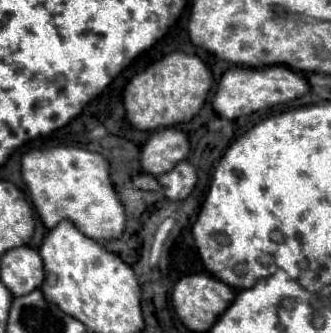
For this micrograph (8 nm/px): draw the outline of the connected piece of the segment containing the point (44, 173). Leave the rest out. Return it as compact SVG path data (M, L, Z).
M51 147L43 151L29 151L21 161L21 173L31 201L47 229L53 229L59 221L69 219L81 233L95 241L121 237L125 229L125 209L113 189L109 163L99 153L79 147Z

